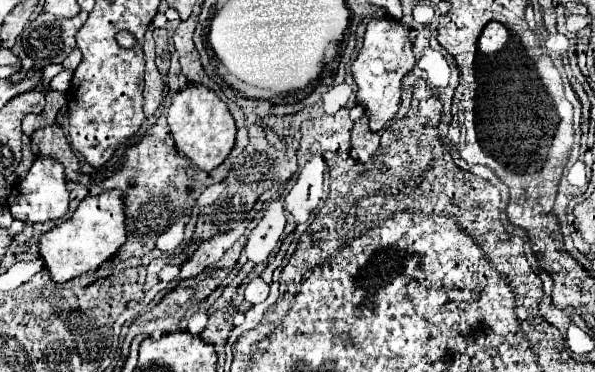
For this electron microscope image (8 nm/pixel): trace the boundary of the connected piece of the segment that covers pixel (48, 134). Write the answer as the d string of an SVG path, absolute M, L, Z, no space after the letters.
M54 123L46 129L38 129L36 135L32 137L32 151L34 155L50 155L54 159L58 159L64 167L66 167L66 177L70 181L78 181L88 185L90 177L80 173L80 161L76 157L76 153L72 151L64 131Z

